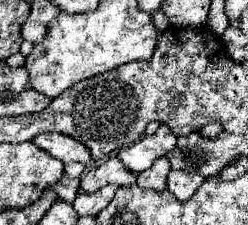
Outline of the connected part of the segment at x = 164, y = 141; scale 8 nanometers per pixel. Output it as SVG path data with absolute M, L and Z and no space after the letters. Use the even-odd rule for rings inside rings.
M161 125L153 135L141 137L137 143L129 145L127 149L119 151L119 161L129 169L131 173L141 173L145 171L155 159L167 155L175 147L177 137L167 129L167 125Z

